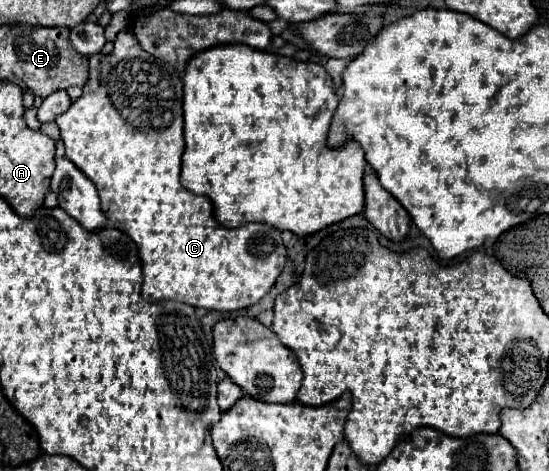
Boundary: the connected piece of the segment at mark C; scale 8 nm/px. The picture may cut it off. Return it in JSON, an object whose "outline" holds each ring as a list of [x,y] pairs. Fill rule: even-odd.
{"outline":[[[123,29],[117,35],[111,55],[89,57],[89,83],[83,87],[83,95],[55,123],[65,143],[65,157],[95,183],[109,223],[135,241],[143,269],[141,297],[145,301],[159,303],[171,299],[195,309],[237,311],[255,305],[273,287],[287,259],[281,233],[263,223],[225,229],[213,217],[207,197],[193,195],[181,187],[179,171],[185,147],[183,81],[171,65],[145,55],[131,29]]]}

